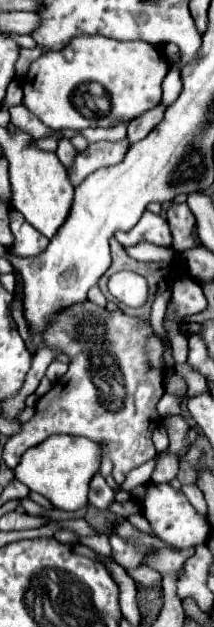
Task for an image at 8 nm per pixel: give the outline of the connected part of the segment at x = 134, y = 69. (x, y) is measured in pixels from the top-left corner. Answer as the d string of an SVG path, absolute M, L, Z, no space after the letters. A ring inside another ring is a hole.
M80 35L80 37L70 39L64 49L48 51L30 65L30 71L28 71L28 75L22 83L24 105L44 125L48 125L50 129L56 129L56 131L62 131L62 129L78 131L78 129L84 129L84 127L112 127L112 125L118 125L118 123L132 121L140 113L148 111L148 109L152 109L160 103L160 99L162 99L162 87L160 85L162 85L162 79L168 73L168 69L170 69L170 65L164 59L164 53L150 43L144 43L144 41L116 41L116 39L108 39L108 37L102 37L102 35L90 35L90 37ZM92 81L98 81L106 89L108 99L110 99L110 113L103 117L94 117L94 119L84 117L74 103L76 89L82 83L92 83Z

